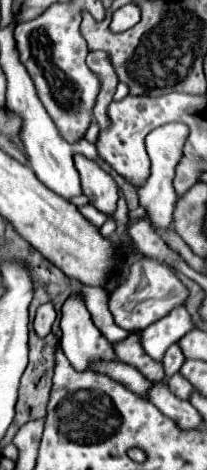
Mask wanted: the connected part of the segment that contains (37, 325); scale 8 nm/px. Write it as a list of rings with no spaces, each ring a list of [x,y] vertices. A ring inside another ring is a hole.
[[[48,302],[48,304],[42,304],[36,312],[36,318],[34,318],[34,332],[44,338],[52,332],[52,324],[56,320],[56,312],[54,312],[54,306]]]

